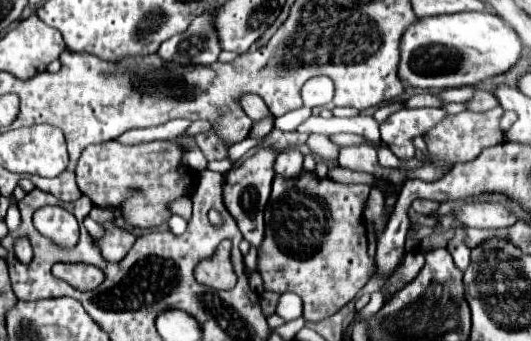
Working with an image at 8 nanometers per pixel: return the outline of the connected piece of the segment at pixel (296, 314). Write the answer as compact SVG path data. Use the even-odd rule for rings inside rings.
M282 294L276 306L276 314L284 320L296 320L303 314L303 304L299 296L294 294Z

